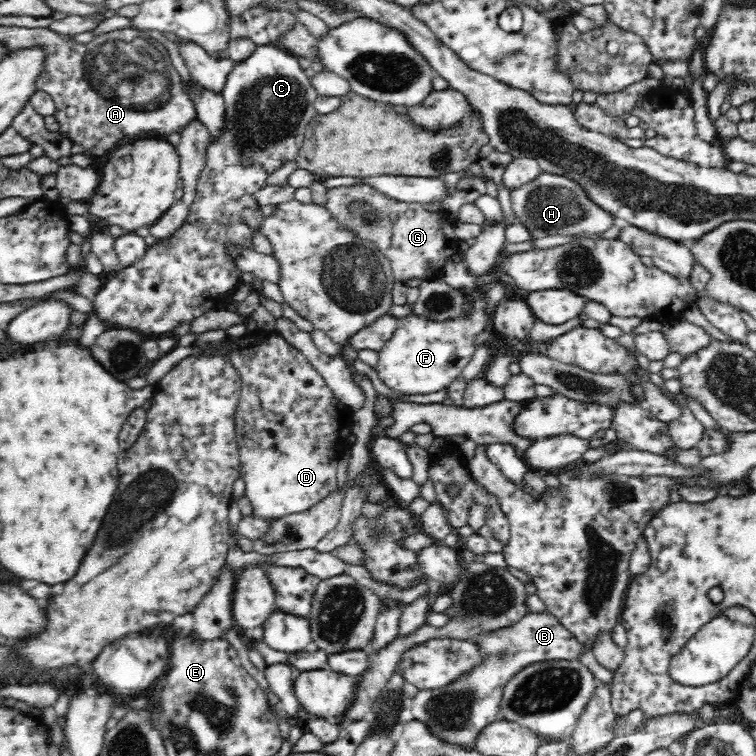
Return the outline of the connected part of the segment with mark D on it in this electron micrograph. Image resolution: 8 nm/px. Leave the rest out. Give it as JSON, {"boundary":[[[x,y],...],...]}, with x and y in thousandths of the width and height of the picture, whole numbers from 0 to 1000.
{"boundary":[[[343,437],[319,446],[303,446],[300,458],[304,476],[321,504],[311,566],[317,632],[325,643],[324,656],[333,665],[335,683],[361,689],[402,677],[444,649],[444,620],[463,591],[470,542],[444,526],[419,487],[365,438]]]}

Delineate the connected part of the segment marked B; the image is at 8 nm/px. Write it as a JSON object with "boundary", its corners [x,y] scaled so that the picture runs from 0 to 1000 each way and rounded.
{"boundary":[[[701,811],[688,823],[648,835],[632,847],[644,869],[620,893],[583,911],[553,914],[544,923],[540,947],[569,964],[574,975],[601,989],[624,992],[636,966],[661,950],[664,910],[688,884],[717,873],[766,873],[774,861],[763,841],[728,811]]]}

